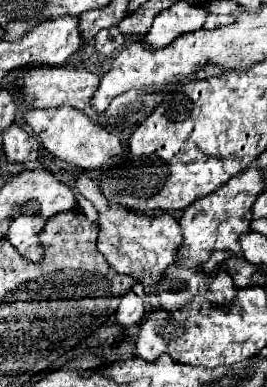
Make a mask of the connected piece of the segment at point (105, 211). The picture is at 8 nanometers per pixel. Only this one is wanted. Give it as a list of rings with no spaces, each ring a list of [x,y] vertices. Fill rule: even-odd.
[[[85,172],[75,174],[75,186],[81,196],[85,196],[97,210],[99,214],[99,240],[97,248],[101,254],[105,254],[109,266],[117,270],[119,274],[129,274],[137,278],[143,286],[151,288],[159,282],[163,276],[165,268],[175,262],[175,250],[183,242],[179,222],[169,216],[167,212],[163,214],[141,214],[141,212],[131,212],[123,206],[111,206],[111,202],[101,194],[101,188],[95,180],[91,180]]]

